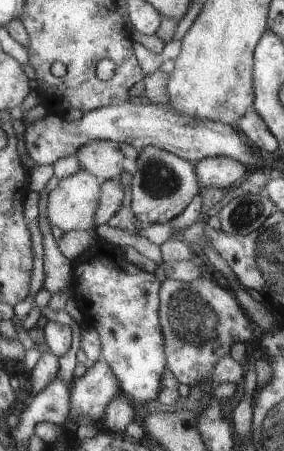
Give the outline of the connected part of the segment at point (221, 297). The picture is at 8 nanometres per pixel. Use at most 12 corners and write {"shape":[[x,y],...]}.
{"shape":[[203,277],[161,282],[167,366],[211,381],[252,321]]}

